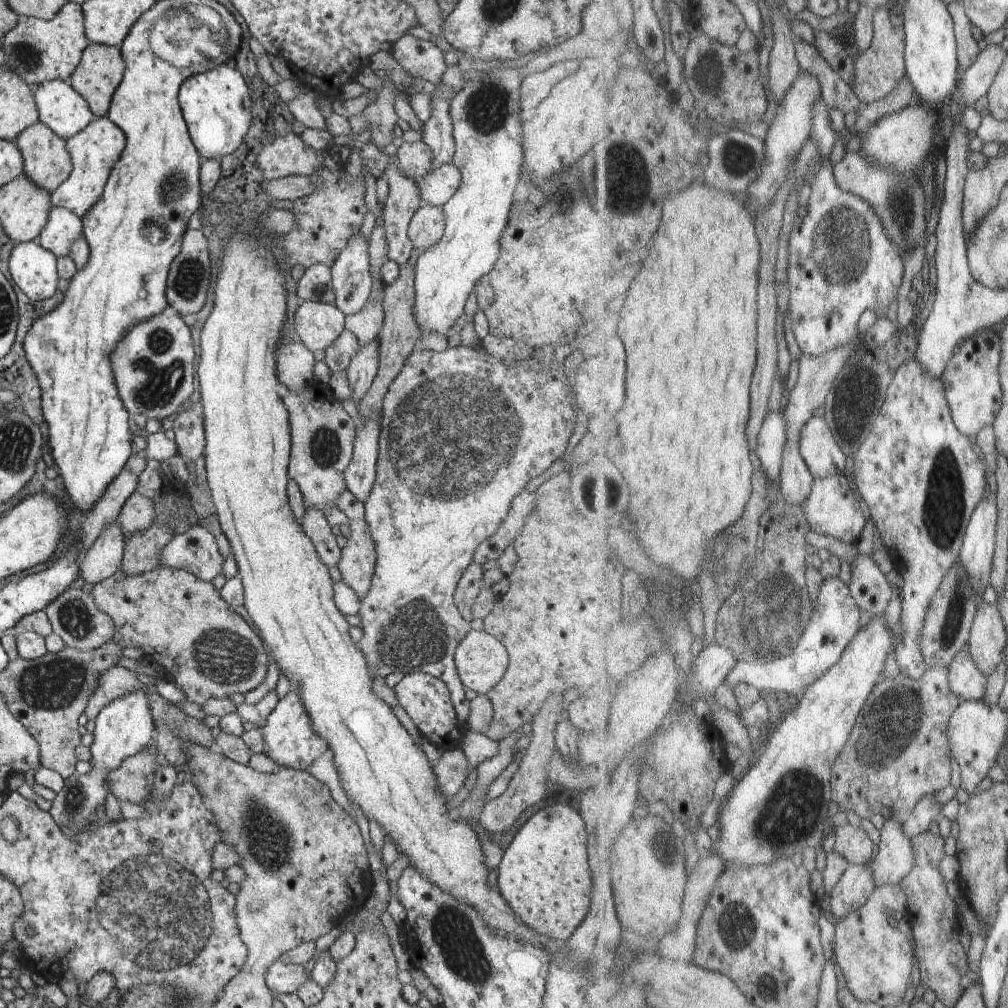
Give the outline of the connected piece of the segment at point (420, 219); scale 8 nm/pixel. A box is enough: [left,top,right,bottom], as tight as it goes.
[408,203,445,254]

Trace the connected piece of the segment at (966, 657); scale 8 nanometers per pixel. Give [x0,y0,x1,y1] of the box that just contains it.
[951,651,991,701]

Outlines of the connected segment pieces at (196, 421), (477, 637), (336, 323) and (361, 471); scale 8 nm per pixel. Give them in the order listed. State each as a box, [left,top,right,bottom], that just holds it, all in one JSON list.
[[173,408,205,464],[454,629,508,695],[294,300,346,353],[344,418,380,505]]

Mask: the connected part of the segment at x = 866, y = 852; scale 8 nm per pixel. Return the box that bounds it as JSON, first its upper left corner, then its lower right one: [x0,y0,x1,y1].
[835,823,878,864]

